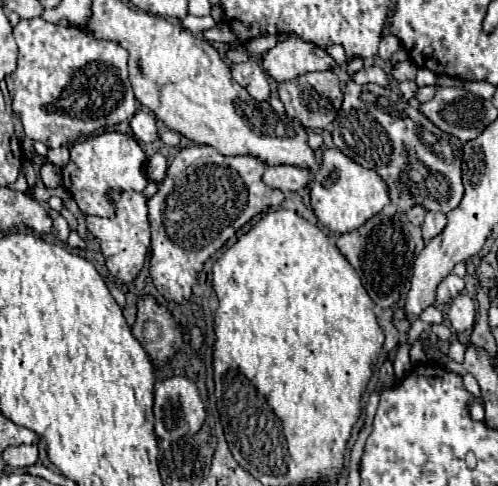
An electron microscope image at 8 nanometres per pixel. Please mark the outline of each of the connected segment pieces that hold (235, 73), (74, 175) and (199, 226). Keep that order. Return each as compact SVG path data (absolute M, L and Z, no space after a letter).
M247 60L241 64L231 64L231 76L237 84L241 84L255 100L269 98L269 84L257 60Z
M103 132L99 136L91 136L87 140L75 142L71 146L69 192L85 216L93 214L93 216L113 218L115 208L111 204L109 192L111 190L115 190L115 192L127 192L127 190L143 192L147 186L147 176L143 172L145 160L147 160L147 156L139 148L135 138L121 134L121 132Z
M201 144L179 150L175 160L167 168L165 178L159 182L159 190L149 198L147 206L151 224L149 274L155 288L165 300L177 304L187 302L191 296L191 288L197 284L197 276L203 270L203 264L253 216L265 212L271 206L281 206L281 202L285 200L283 192L265 186L261 180L263 172L265 164L253 156L223 156L213 146Z

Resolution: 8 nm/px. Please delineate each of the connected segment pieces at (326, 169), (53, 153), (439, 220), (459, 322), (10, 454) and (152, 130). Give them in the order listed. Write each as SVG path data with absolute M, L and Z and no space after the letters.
M337 148L323 150L323 162L315 172L315 180L309 196L311 196L311 206L317 220L337 234L357 230L389 204L385 182L373 170L367 170L355 164Z
M61 146L61 148L49 150L47 160L49 160L51 164L55 164L57 168L63 168L63 166L69 162L69 148L67 148L67 146Z
M427 212L425 216L425 222L421 224L421 230L423 230L423 238L425 242L431 240L433 236L437 236L447 224L447 216L443 212Z
M459 294L457 298L453 298L453 302L449 306L449 320L451 320L453 328L457 330L457 334L473 328L473 322L475 322L473 298L467 294Z
M7 446L3 450L3 460L9 468L27 468L37 462L37 446Z
M141 110L141 112L137 112L137 114L131 118L129 126L131 126L131 130L133 130L133 136L135 136L137 140L145 142L145 144L153 142L153 140L159 136L159 134L157 134L155 118L153 118L151 114L143 112L143 110Z

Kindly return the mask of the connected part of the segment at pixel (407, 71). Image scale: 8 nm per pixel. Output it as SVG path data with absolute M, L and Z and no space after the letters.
M411 60L397 62L397 64L391 66L391 76L393 76L397 82L403 82L403 80L415 80L415 74L417 74L417 66L413 66Z

